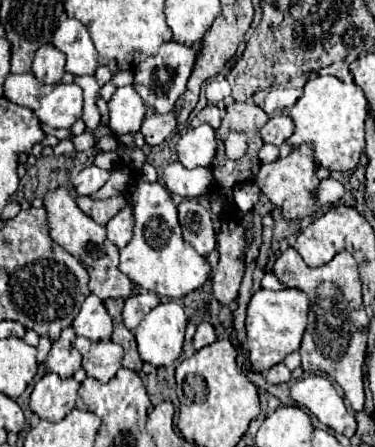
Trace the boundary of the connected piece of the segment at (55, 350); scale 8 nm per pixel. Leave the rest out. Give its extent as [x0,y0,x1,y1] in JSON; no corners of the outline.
[46,327,82,379]

